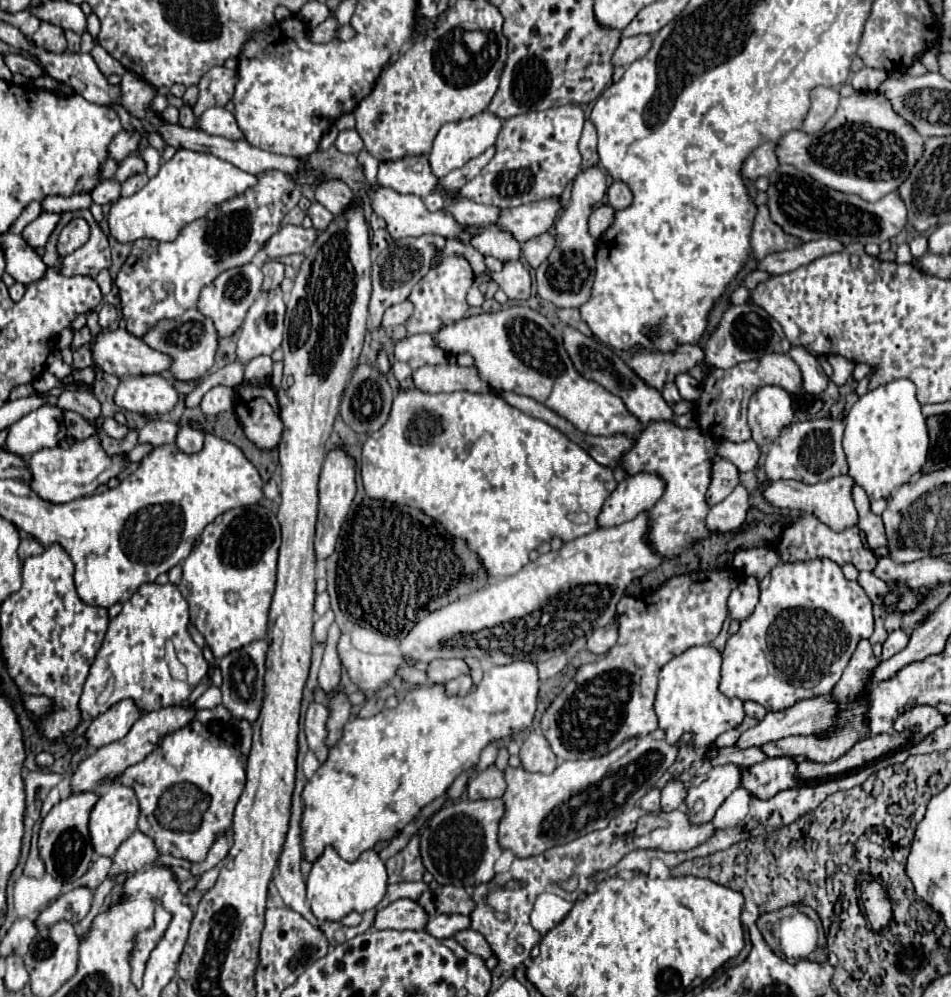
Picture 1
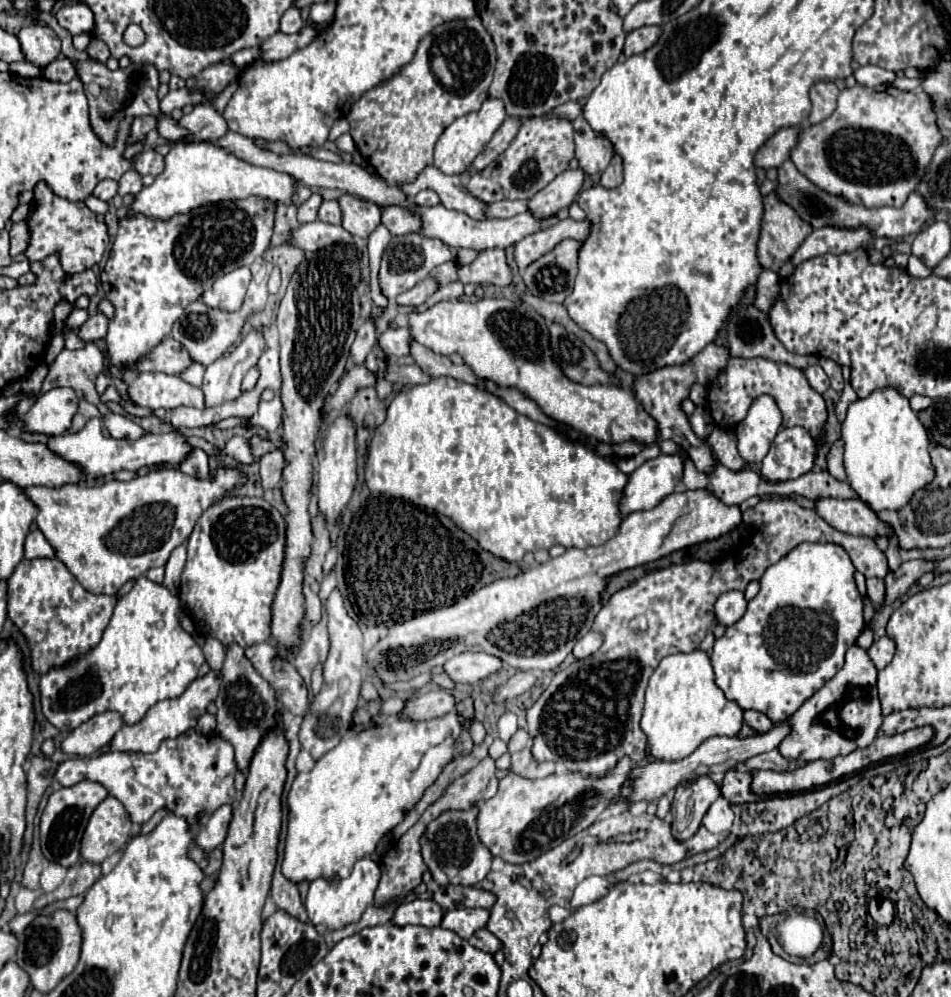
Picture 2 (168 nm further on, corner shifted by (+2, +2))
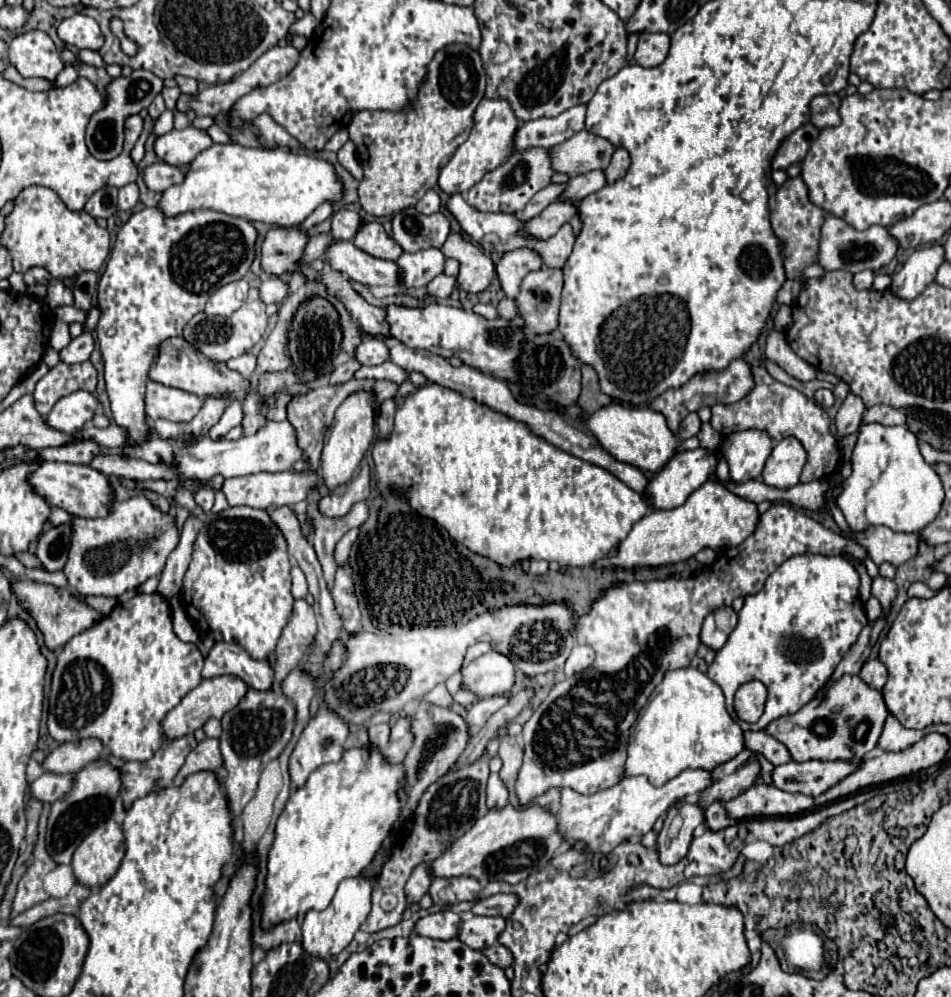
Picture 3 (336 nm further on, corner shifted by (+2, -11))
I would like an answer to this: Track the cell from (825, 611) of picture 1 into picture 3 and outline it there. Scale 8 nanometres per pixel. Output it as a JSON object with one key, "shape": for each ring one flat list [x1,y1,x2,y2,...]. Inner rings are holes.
{"shape":[[797,554,785,560,765,582,763,590,747,596,745,606,739,612,739,622,731,632,725,646,715,654,713,664,709,666,709,678,717,682,725,694,727,712,743,730,765,730,769,722,795,714,801,706,811,702,819,690,823,690,841,658,857,642,859,632,867,624,867,616,859,602,859,574,857,570,841,556,821,556,821,554],[759,680,767,688,767,704,759,722,749,724,737,720,733,710,733,696,739,686]]}

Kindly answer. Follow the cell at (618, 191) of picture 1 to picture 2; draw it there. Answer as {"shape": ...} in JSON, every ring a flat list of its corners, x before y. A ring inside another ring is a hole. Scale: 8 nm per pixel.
{"shape":[[615,155,609,163,609,167,601,173,601,185,607,189,613,189,613,187,621,185,621,181,623,181,623,163,621,163,621,157]]}

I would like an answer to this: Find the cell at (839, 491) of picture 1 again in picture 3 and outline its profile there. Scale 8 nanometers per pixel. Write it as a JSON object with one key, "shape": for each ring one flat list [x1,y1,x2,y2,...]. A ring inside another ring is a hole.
{"shape":[[869,526,869,530,847,530,841,536,855,540,861,544,871,560,879,566,883,562,891,562,893,566,901,566,917,554,919,538,917,534,899,534,885,526]]}

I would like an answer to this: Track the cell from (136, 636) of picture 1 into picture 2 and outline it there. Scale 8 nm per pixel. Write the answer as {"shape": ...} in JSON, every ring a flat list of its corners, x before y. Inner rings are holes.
{"shape":[[139,577,133,589,117,601,101,641,91,647,83,657,67,661,61,667,53,667,41,677,41,707,49,723,55,725,59,731,67,733,69,727,75,729,97,713,117,711,123,717,125,725,135,725,157,701,179,697,197,677,199,667,205,663,201,647,189,633,181,629,179,611,181,603,175,593,171,593,163,585,149,581,147,577]]}

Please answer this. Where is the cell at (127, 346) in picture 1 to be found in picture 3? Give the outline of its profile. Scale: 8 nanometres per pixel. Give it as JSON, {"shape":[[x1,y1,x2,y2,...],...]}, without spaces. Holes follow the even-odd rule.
{"shape":[[169,338,159,346,159,356,155,360,155,370,149,374,149,378,159,382,159,384,197,394,199,398,203,398,203,396,243,398,245,396,245,386,247,386,247,380,241,374,231,372,223,362,207,360,201,352,197,352,183,338]]}

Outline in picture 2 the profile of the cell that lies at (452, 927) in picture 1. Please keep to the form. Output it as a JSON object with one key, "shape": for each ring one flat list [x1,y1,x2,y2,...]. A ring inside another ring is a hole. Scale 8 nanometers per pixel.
{"shape":[[455,909,447,911,441,927,459,933,459,937,469,939,477,929,483,929,489,921,489,909]]}

